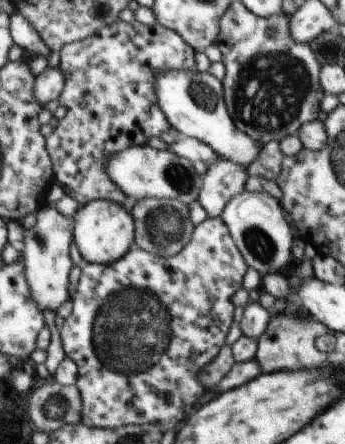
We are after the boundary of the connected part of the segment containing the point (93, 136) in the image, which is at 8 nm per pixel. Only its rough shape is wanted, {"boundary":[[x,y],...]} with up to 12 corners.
{"boundary":[[118,18],[64,44],[46,138],[82,206],[132,200],[108,160],[172,128],[156,78],[197,71],[174,30]]}

